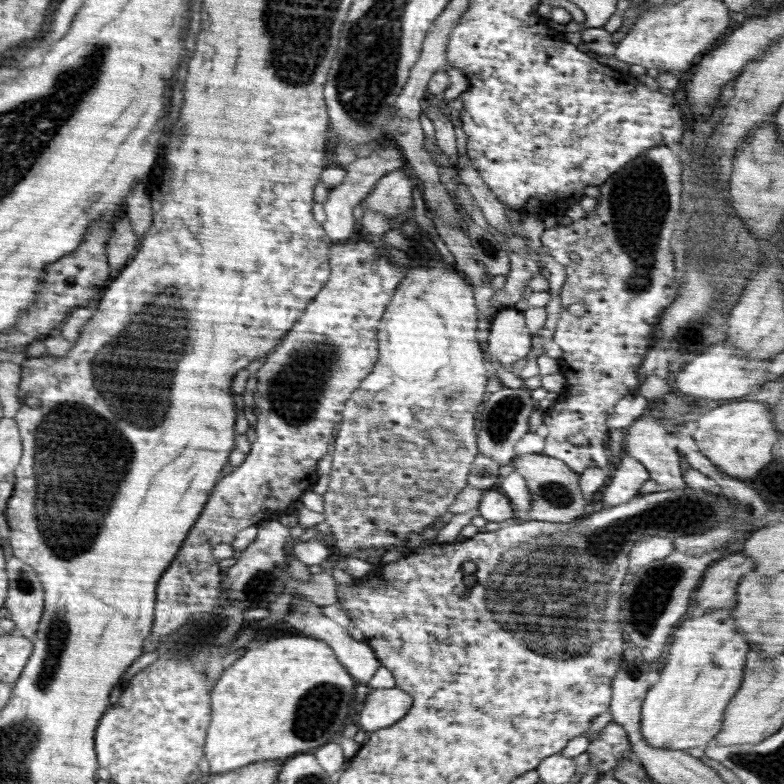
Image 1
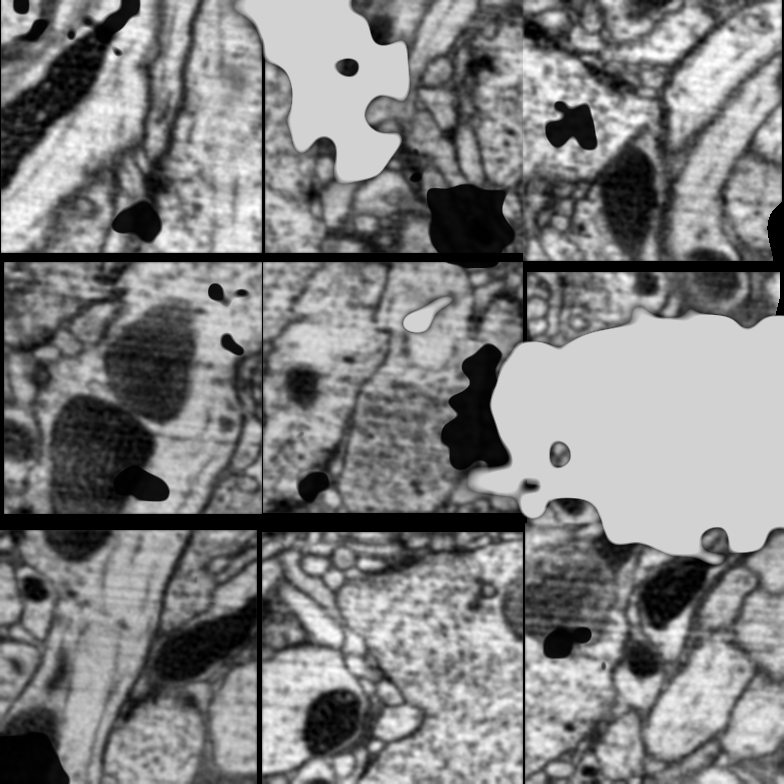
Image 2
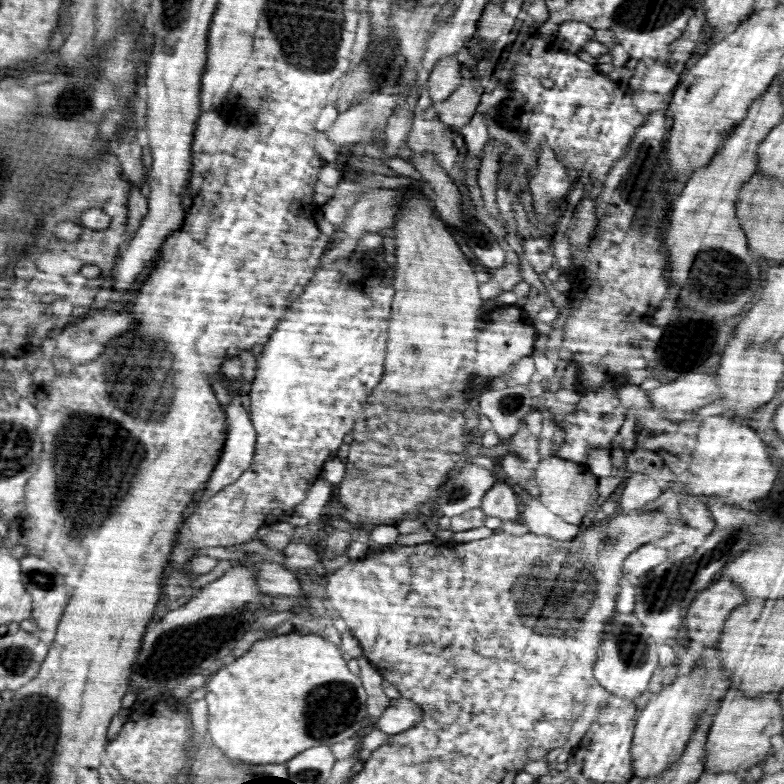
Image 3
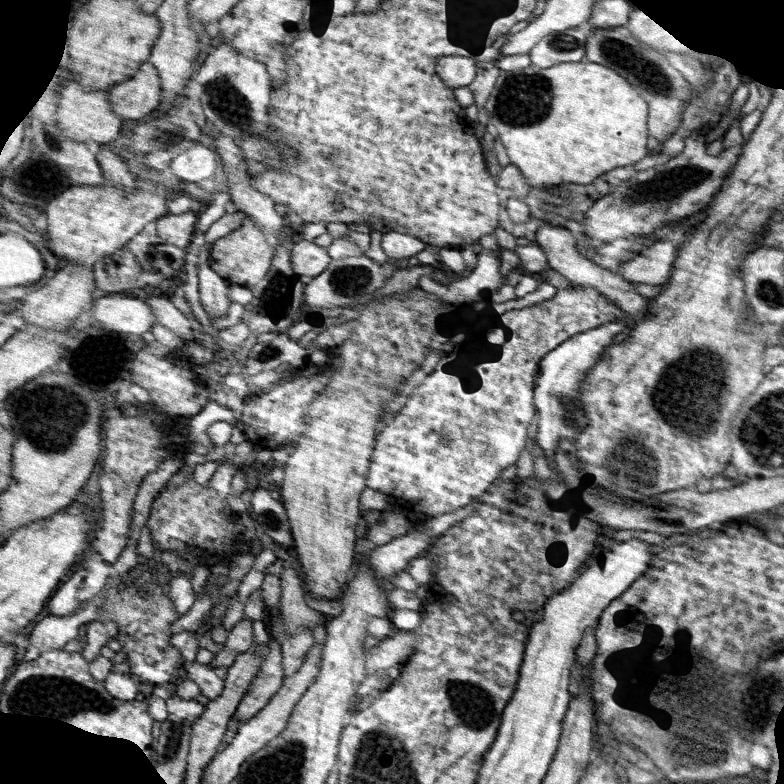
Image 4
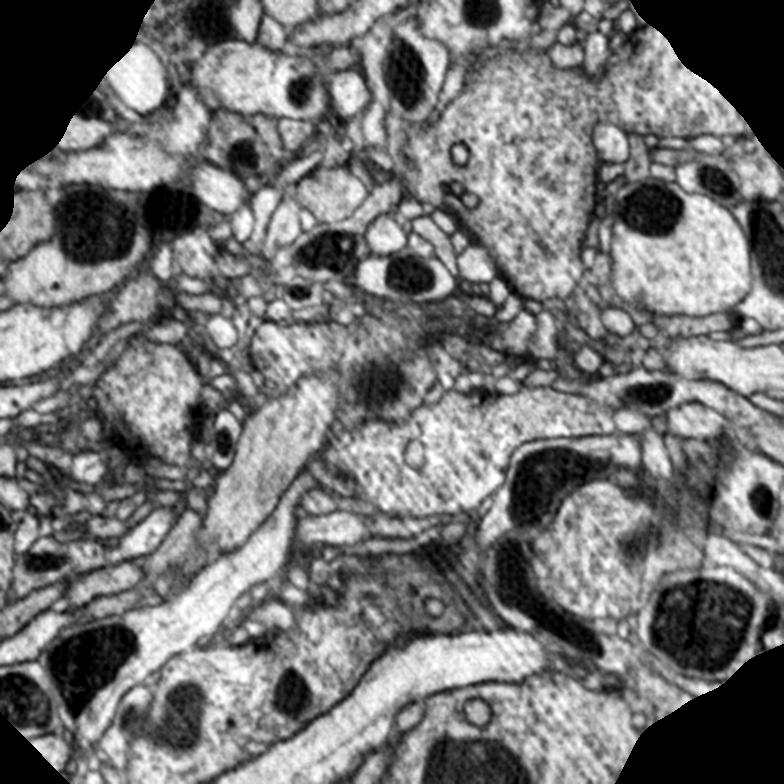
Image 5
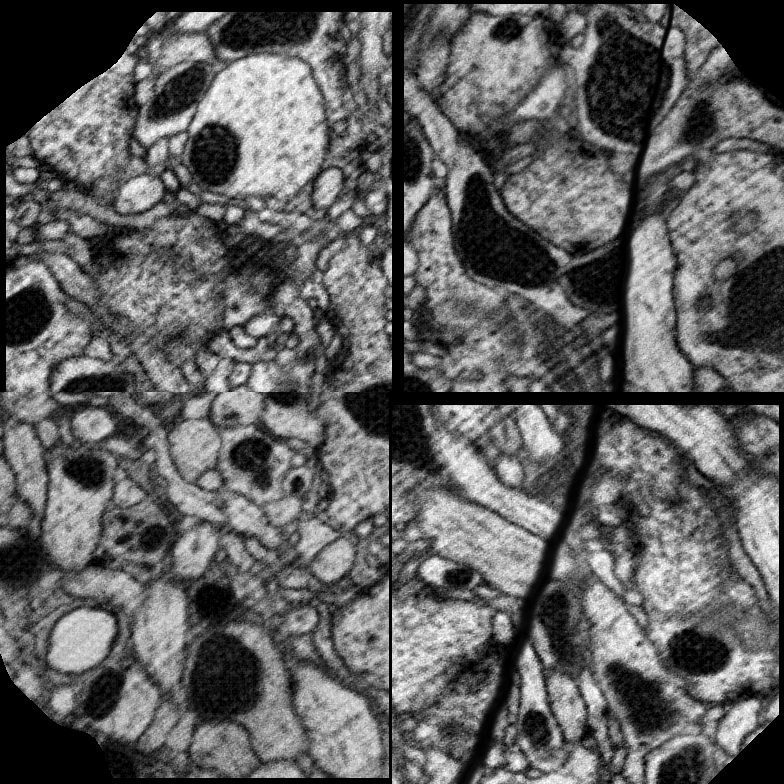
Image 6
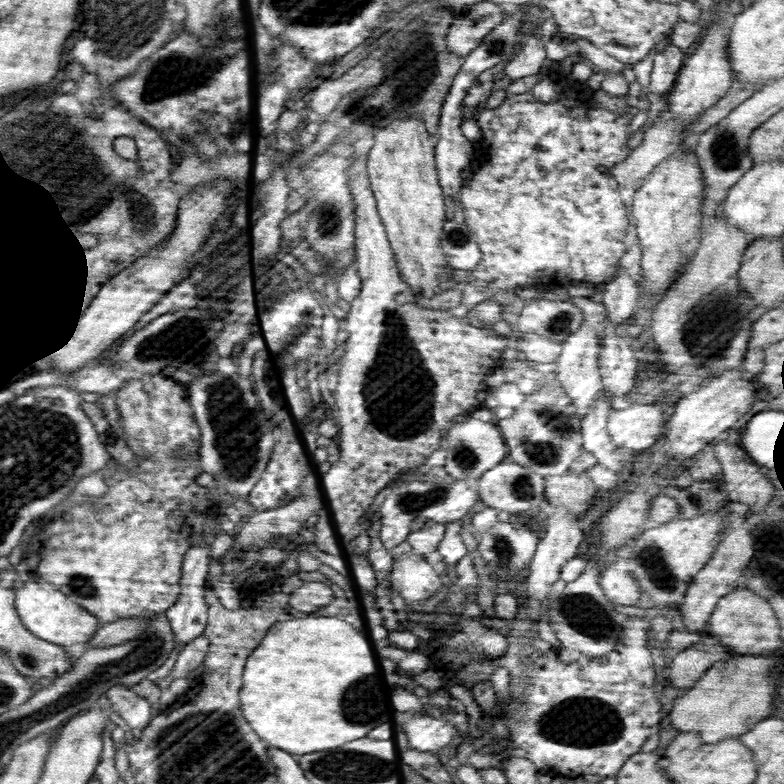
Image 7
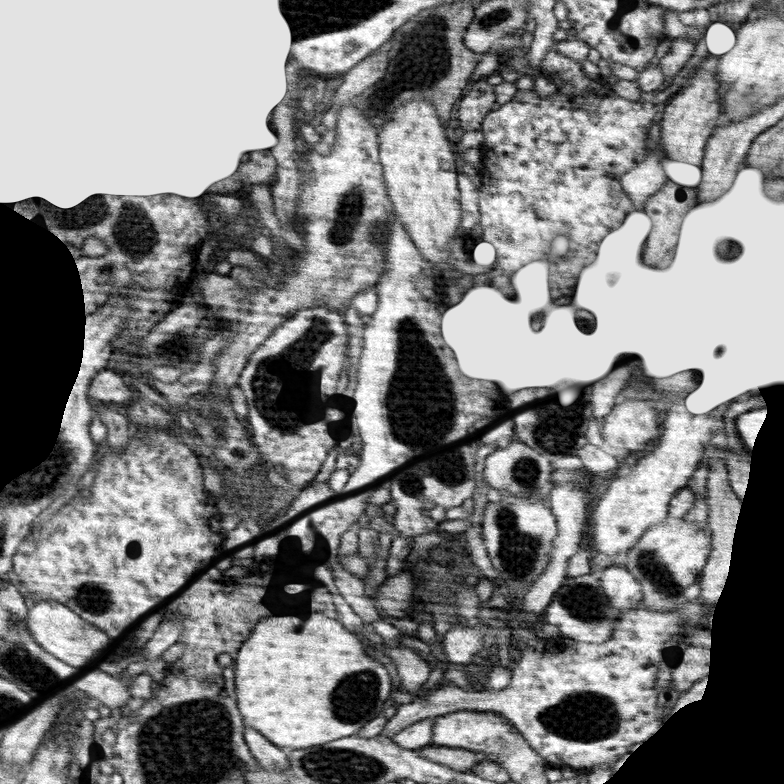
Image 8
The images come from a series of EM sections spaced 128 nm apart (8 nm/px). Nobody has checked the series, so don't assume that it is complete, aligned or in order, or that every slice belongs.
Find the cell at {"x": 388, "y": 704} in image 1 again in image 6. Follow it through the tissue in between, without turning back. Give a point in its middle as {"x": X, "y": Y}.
{"x": 134, "y": 196}

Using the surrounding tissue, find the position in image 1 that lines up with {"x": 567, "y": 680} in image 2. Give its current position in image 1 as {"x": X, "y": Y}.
{"x": 557, "y": 679}

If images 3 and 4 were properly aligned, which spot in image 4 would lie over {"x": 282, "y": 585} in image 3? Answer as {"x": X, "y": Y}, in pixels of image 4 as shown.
{"x": 546, "y": 232}

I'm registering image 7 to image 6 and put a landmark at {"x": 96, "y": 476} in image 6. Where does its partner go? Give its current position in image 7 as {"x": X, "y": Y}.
{"x": 658, "y": 539}

